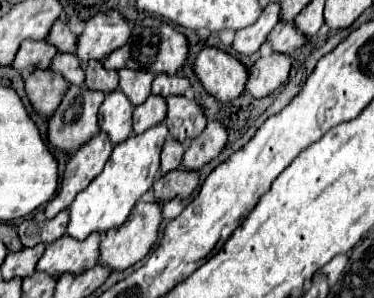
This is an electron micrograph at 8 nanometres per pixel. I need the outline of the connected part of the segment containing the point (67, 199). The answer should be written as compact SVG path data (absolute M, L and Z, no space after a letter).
M100 132L94 138L90 138L88 142L84 142L72 154L54 200L50 200L46 204L46 210L44 210L46 218L56 216L60 210L64 210L72 204L76 194L82 192L92 182L92 178L102 172L108 156L112 154L112 148L114 148L114 144L112 144L110 136Z

